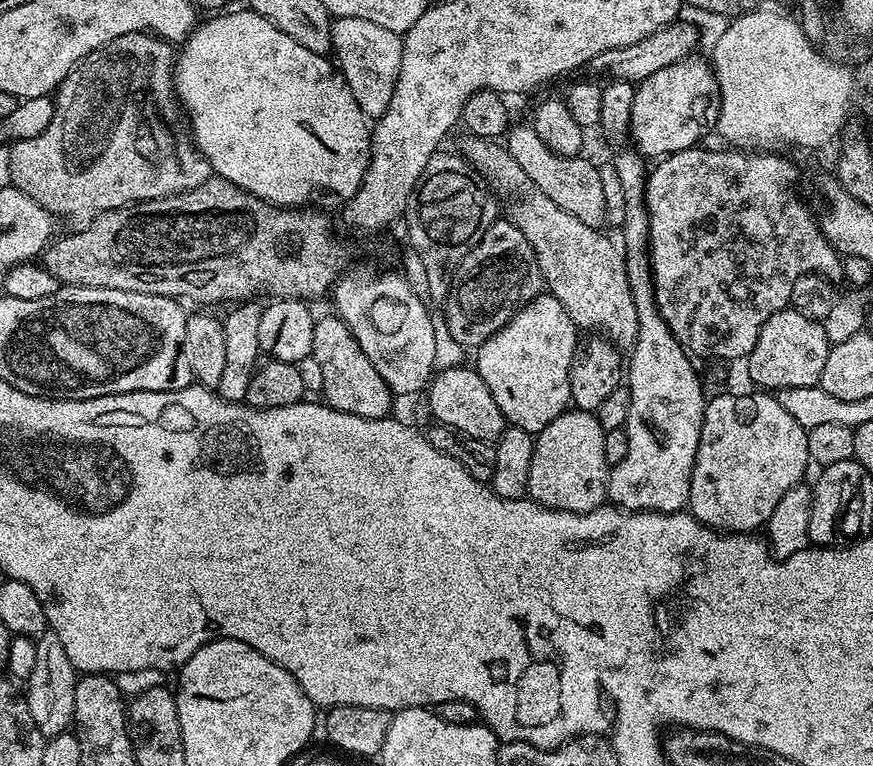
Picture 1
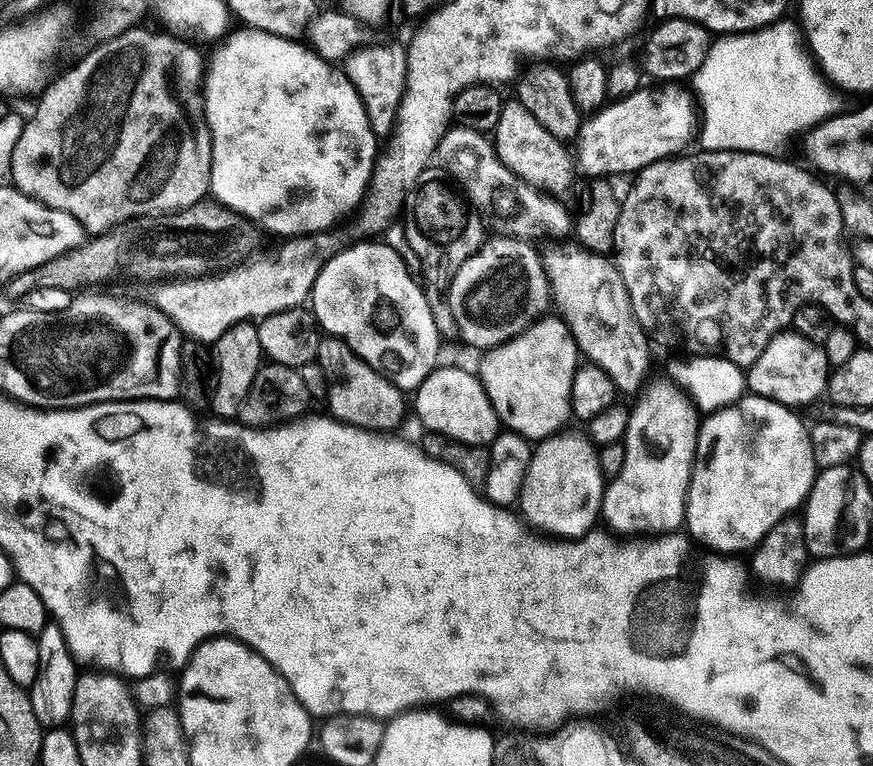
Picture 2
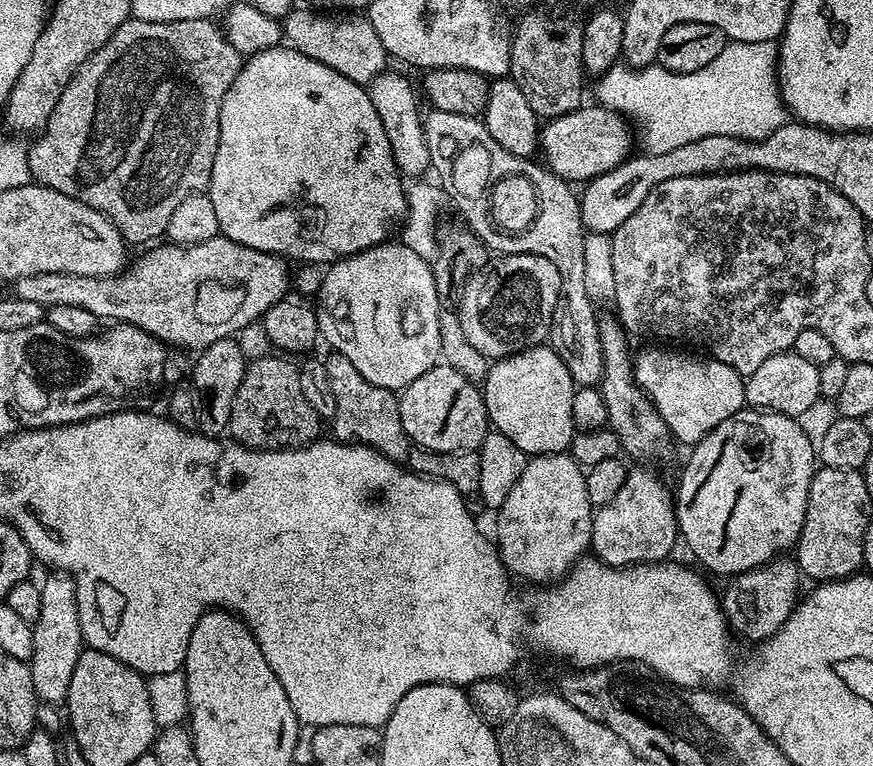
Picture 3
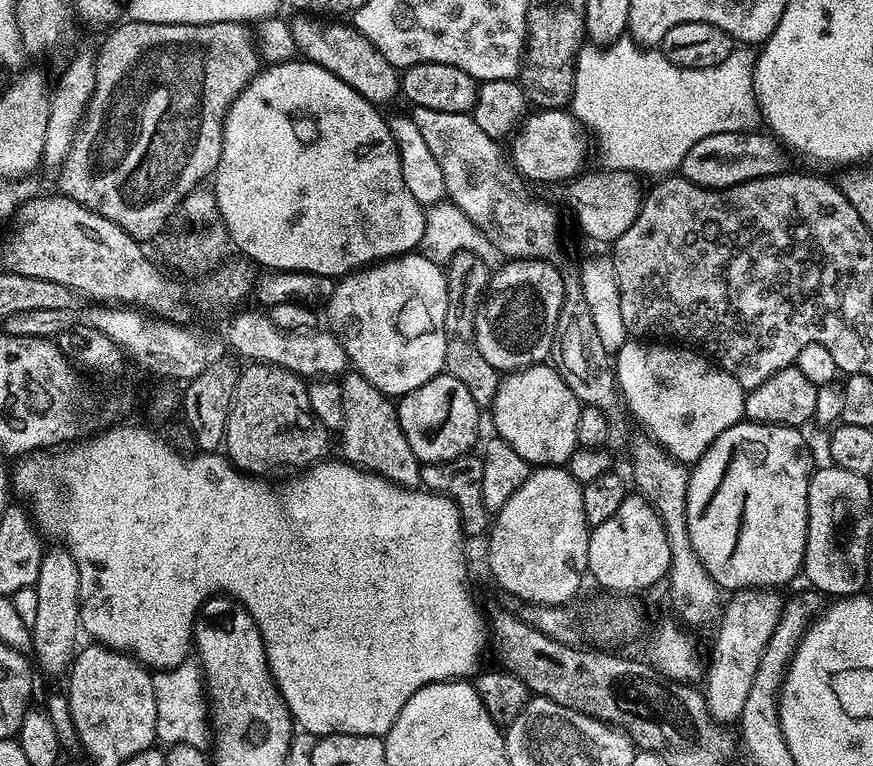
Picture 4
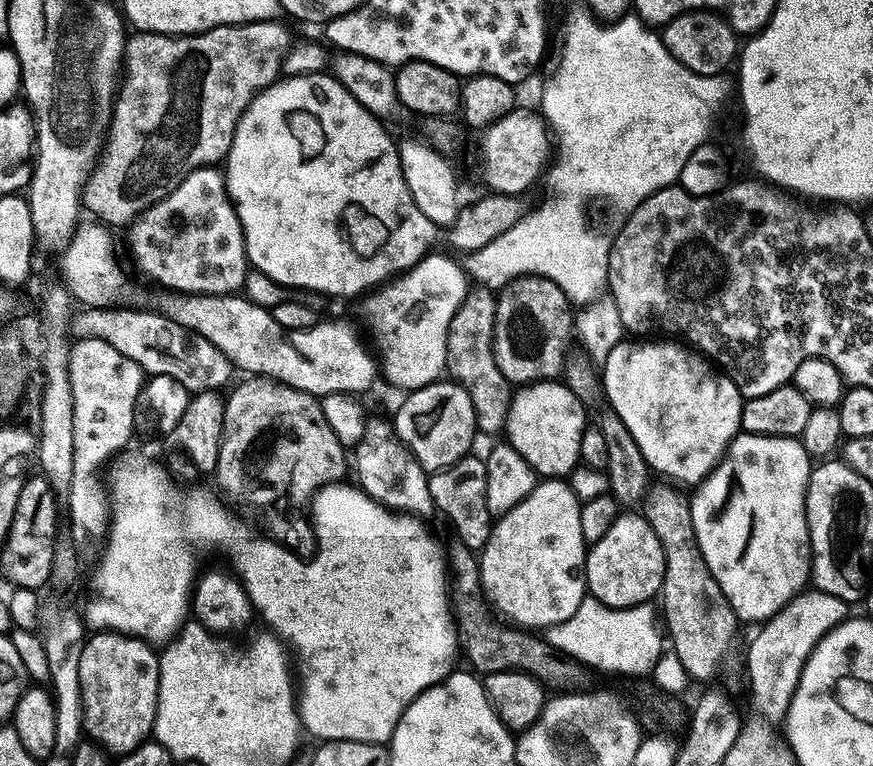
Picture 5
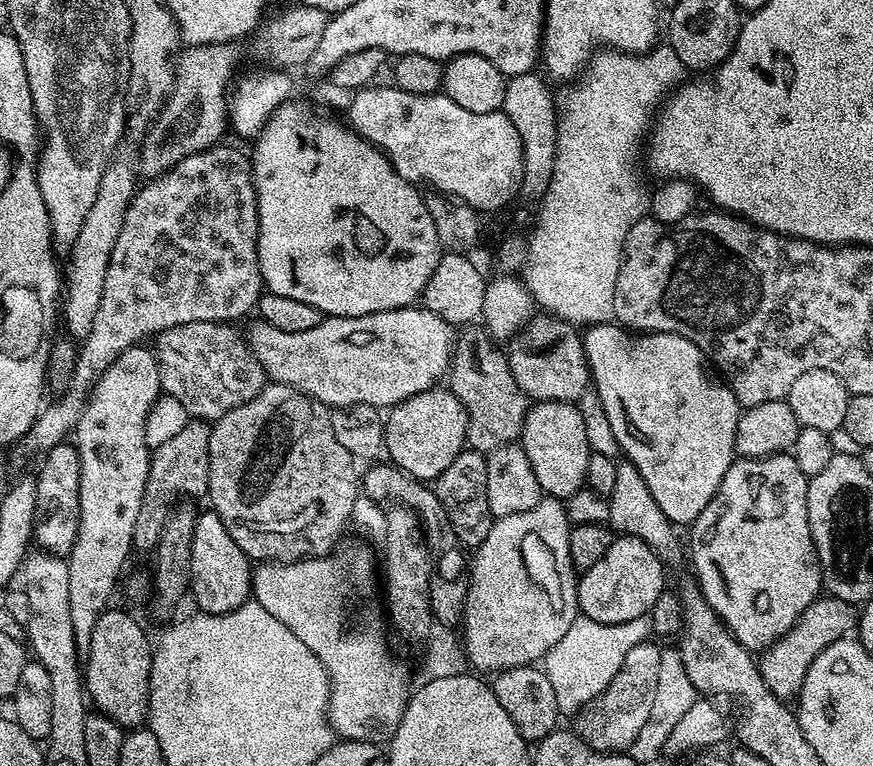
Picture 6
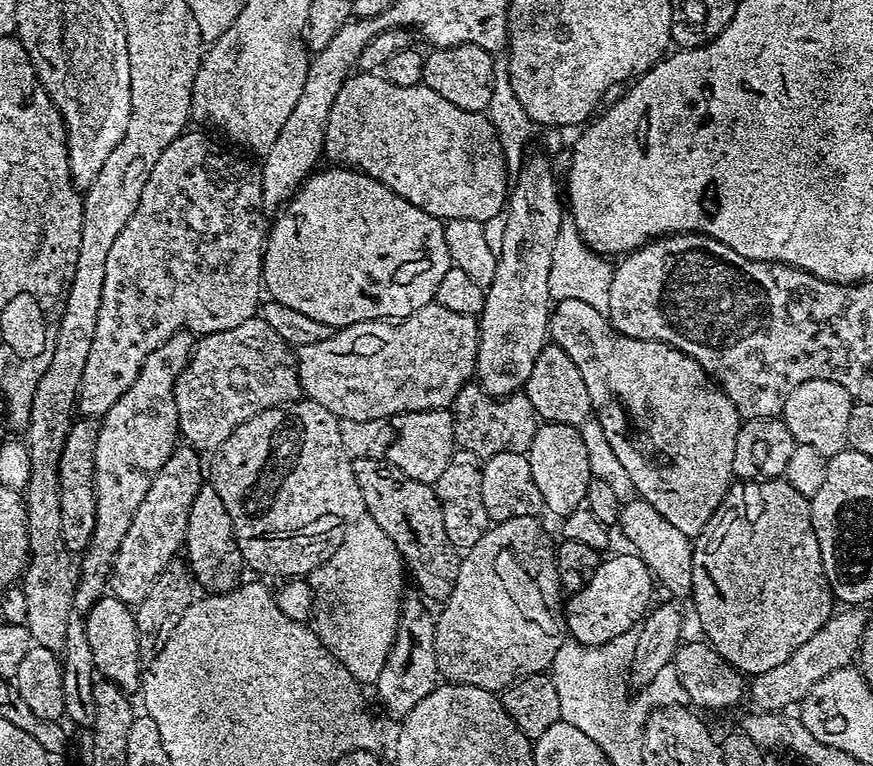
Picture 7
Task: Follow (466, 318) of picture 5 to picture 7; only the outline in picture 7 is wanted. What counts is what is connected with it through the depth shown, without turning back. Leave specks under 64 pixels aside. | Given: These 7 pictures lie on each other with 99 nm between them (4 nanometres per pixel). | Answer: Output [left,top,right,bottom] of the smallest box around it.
[450,382,538,461]

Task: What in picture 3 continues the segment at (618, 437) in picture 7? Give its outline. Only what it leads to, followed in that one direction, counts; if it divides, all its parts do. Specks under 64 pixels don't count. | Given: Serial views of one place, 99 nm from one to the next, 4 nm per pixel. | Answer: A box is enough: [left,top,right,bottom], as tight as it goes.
[634,346,745,446]

